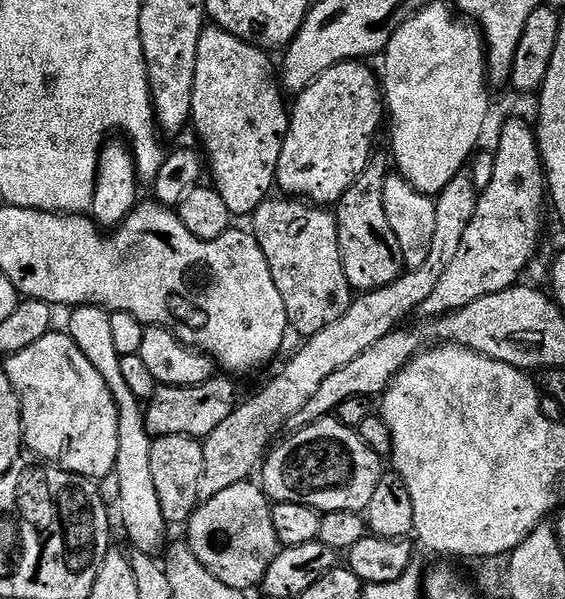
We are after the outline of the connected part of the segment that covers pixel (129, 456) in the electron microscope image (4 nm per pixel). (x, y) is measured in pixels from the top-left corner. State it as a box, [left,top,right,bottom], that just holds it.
[66,305,169,557]

